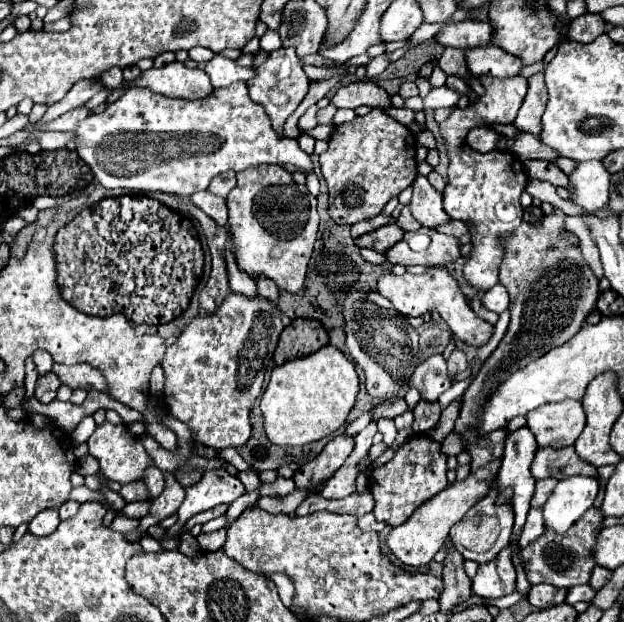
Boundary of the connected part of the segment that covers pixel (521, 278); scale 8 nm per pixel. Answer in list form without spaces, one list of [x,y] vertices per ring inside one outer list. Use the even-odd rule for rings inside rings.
[[[555,209],[555,213],[545,215],[539,225],[523,223],[507,239],[499,283],[505,285],[511,295],[511,323],[499,347],[481,365],[473,383],[463,393],[461,413],[455,421],[455,431],[463,435],[467,453],[471,455],[471,471],[477,471],[503,455],[503,443],[507,437],[505,429],[493,431],[491,435],[475,435],[475,431],[471,431],[471,423],[475,423],[479,407],[483,407],[483,403],[487,403],[487,395],[495,391],[495,383],[503,383],[511,371],[519,371],[519,367],[533,363],[553,347],[567,343],[581,329],[585,317],[595,309],[599,297],[599,279],[583,261],[579,247],[561,237],[561,231],[565,229],[563,217],[565,215]]]

